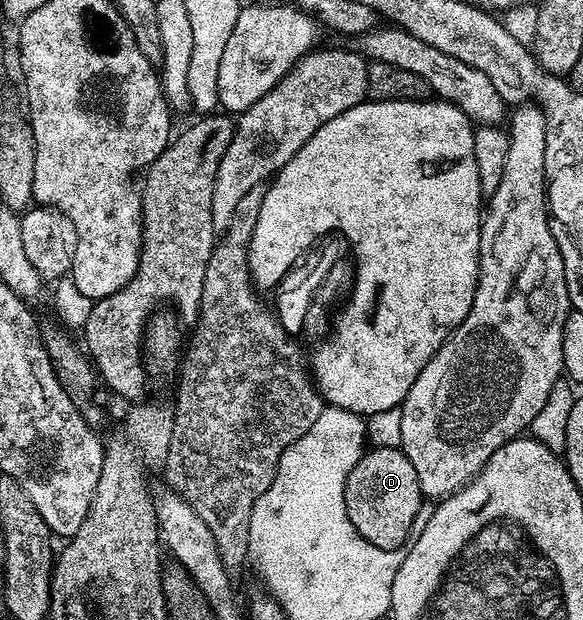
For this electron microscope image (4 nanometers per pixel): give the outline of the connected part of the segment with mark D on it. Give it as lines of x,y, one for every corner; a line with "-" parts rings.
372,446
364,450
357,465
353,465
347,475
345,509
349,513
349,521
353,521
357,533
361,533
369,545
377,545
377,549
394,551
402,548
409,525
424,500
417,473
409,457
405,457
398,447

